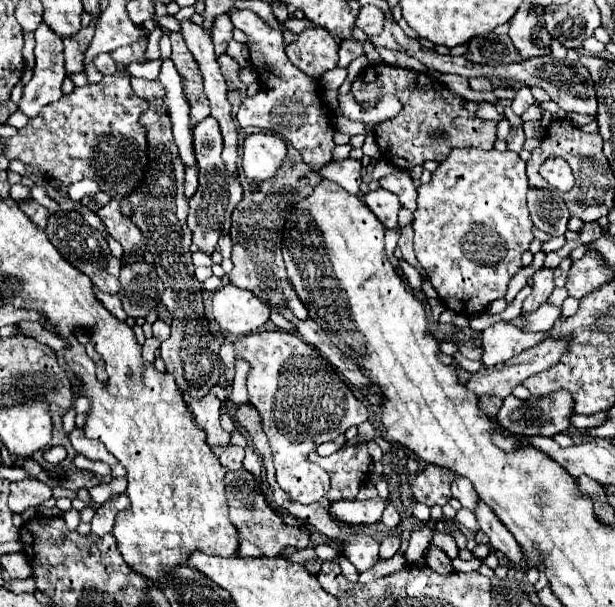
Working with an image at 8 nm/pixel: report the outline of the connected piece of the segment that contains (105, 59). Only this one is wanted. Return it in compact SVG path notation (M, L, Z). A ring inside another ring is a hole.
M97 54L97 56L93 58L93 66L95 66L101 74L113 74L113 72L117 70L117 66L115 66L115 62L113 62L113 58L111 58L109 54Z

